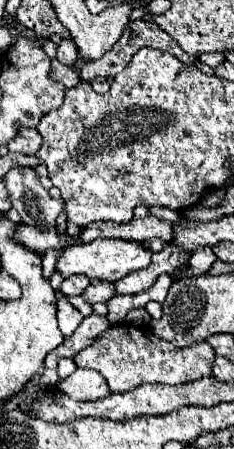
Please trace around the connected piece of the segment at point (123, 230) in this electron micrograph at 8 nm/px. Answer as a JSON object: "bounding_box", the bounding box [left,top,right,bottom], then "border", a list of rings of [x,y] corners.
{"bounding_box":[81,216,173,242],"border":[[[147,216],[143,220],[131,220],[129,224],[93,224],[93,228],[81,230],[81,242],[93,242],[95,238],[121,238],[121,240],[133,240],[133,242],[147,242],[151,238],[163,238],[171,240],[173,228],[169,222],[157,220],[153,216]]]}

